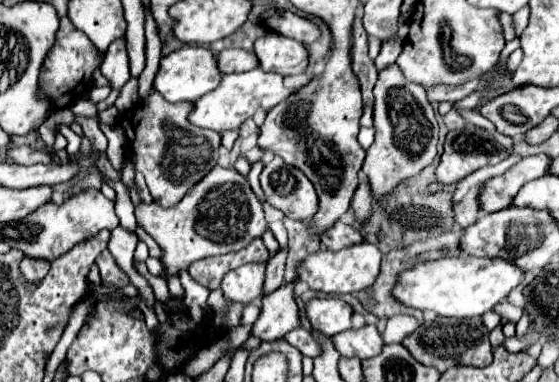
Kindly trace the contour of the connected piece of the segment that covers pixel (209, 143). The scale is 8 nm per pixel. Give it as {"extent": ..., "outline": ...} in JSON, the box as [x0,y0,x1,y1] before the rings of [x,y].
{"extent":[118,89,220,207],"outline":[[[150,89],[150,95],[142,103],[138,101],[118,117],[118,127],[122,127],[128,139],[128,155],[134,169],[144,175],[152,199],[162,207],[176,205],[184,197],[184,191],[192,183],[198,183],[218,159],[220,135],[212,129],[194,127],[188,121],[192,109],[194,103],[170,103],[156,89]]]}

